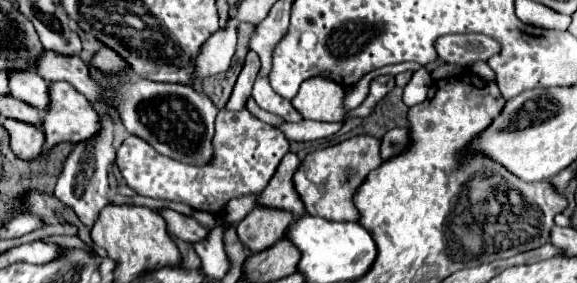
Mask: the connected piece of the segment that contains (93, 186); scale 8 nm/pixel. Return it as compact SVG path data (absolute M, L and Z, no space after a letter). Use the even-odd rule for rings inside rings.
M102 116L100 120L102 130L98 136L94 136L88 142L80 142L74 146L72 154L68 156L64 170L58 178L54 196L66 206L70 208L78 220L90 230L92 224L96 222L100 210L106 206L106 192L108 192L108 166L114 162L114 148L112 148L112 140L114 140L114 124L110 118Z

